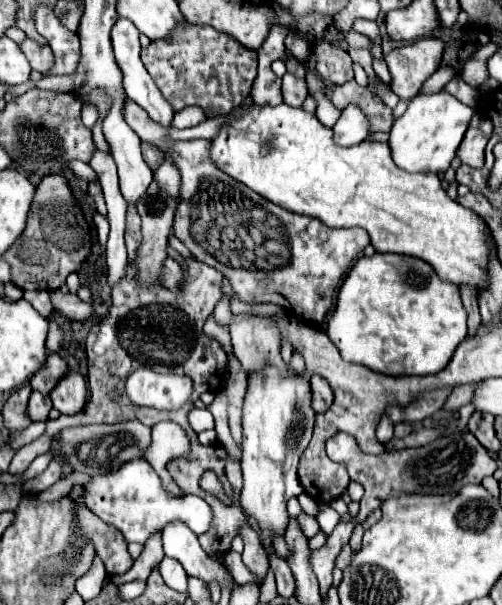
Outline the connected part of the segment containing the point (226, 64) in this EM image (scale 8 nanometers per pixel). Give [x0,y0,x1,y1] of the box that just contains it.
[141,24,257,118]

